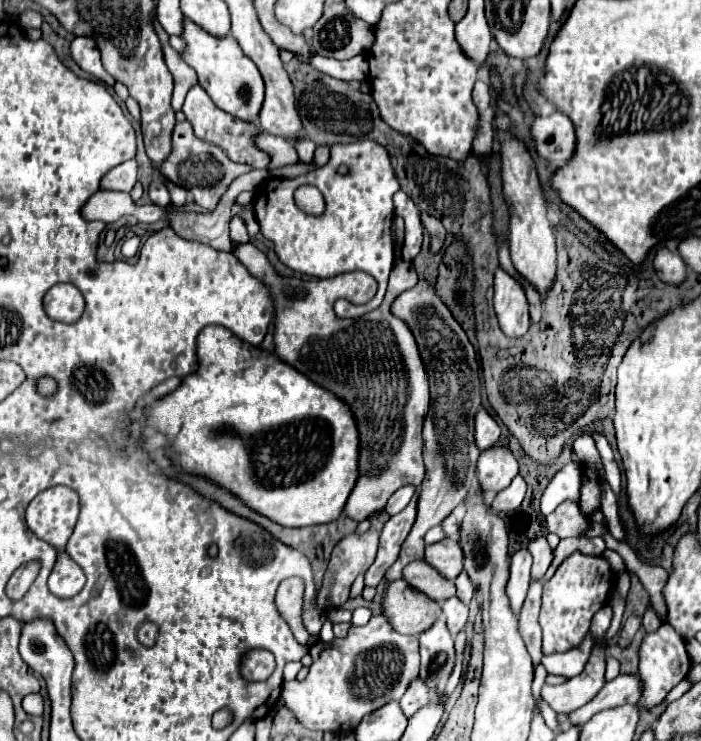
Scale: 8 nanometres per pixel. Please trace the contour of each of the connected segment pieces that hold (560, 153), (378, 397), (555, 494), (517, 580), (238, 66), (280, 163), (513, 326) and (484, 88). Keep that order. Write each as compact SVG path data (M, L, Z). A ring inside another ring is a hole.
M562 113L536 117L530 125L530 137L534 141L538 157L542 157L548 167L552 167L552 163L556 167L564 165L568 161L568 155L572 155L572 147L576 143L572 121Z
M252 169L250 173L242 175L226 189L216 209L206 211L206 215L186 209L172 209L172 205L136 207L134 203L130 213L140 223L156 223L160 219L166 219L180 237L194 239L214 249L224 249L236 255L256 279L262 279L266 283L276 309L276 355L308 375L320 387L330 389L354 411L360 429L360 479L346 503L344 513L361 522L372 513L382 511L396 489L408 483L416 483L418 487L424 479L420 431L430 405L428 375L410 327L390 311L394 299L418 283L418 275L410 261L396 257L382 305L370 313L364 313L360 319L338 319L334 313L334 301L340 297L348 297L348 301L352 303L370 301L376 293L376 281L372 277L362 271L346 273L334 279L310 281L284 277L272 267L268 257L256 245L232 243L228 233L232 205L242 191L256 189L264 179L268 179L268 169Z
M568 463L562 471L558 471L542 495L542 501L540 501L542 515L550 515L564 501L572 501L578 505L582 477L584 475L582 475L582 469L578 463Z
M520 549L512 555L510 561L510 579L506 585L506 595L510 599L510 609L514 615L520 615L522 603L526 599L528 593L528 585L530 585L530 565L532 565L532 557L528 553L528 549Z
M184 17L182 19L182 41L184 41L184 51L180 57L198 73L198 83L204 87L204 91L210 95L210 99L224 109L226 113L242 119L242 121L252 121L258 123L258 111L264 101L264 81L250 57L244 55L240 45L236 43L234 37L214 37L192 19Z
M260 133L258 135L258 147L264 149L270 155L270 159L272 159L270 165L268 165L268 169L272 169L272 167L284 167L284 165L292 165L292 163L300 161L298 155L296 155L296 151L294 151L294 147L286 139L282 139L282 137Z
M498 269L494 277L494 311L506 337L518 339L526 335L530 327L526 295L520 283L502 269Z
M478 81L474 85L474 93L472 93L474 105L478 107L478 111L484 111L490 107L490 87L484 81Z

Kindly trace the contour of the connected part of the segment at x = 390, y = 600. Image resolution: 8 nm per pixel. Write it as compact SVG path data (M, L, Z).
M398 579L386 587L382 611L388 615L396 631L414 637L428 631L442 615L442 607L436 601L410 587L404 579Z

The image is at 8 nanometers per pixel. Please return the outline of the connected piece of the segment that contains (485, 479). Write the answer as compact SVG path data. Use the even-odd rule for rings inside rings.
M492 447L478 457L478 481L484 493L498 493L512 483L518 475L518 463L514 455L504 447Z

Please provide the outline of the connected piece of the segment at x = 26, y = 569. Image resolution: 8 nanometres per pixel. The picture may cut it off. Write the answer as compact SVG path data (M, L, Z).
M28 561L28 563L20 565L6 585L6 595L12 601L22 599L24 593L28 591L28 587L30 587L30 583L36 579L38 571L40 571L40 561Z

